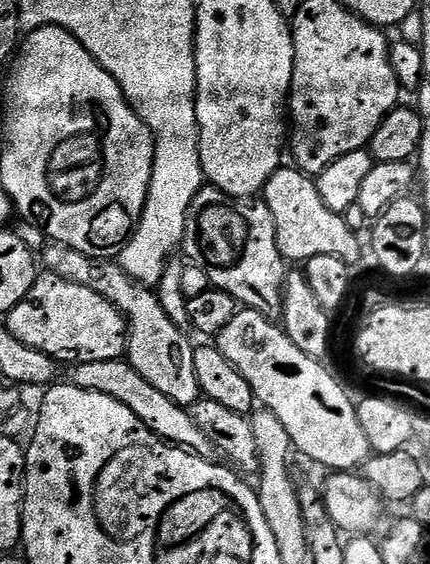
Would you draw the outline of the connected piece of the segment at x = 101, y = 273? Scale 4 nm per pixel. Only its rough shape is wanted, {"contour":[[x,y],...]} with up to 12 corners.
{"contour":[[51,243],[41,265],[123,315],[125,359],[184,407],[200,400],[183,332],[114,260]]}

